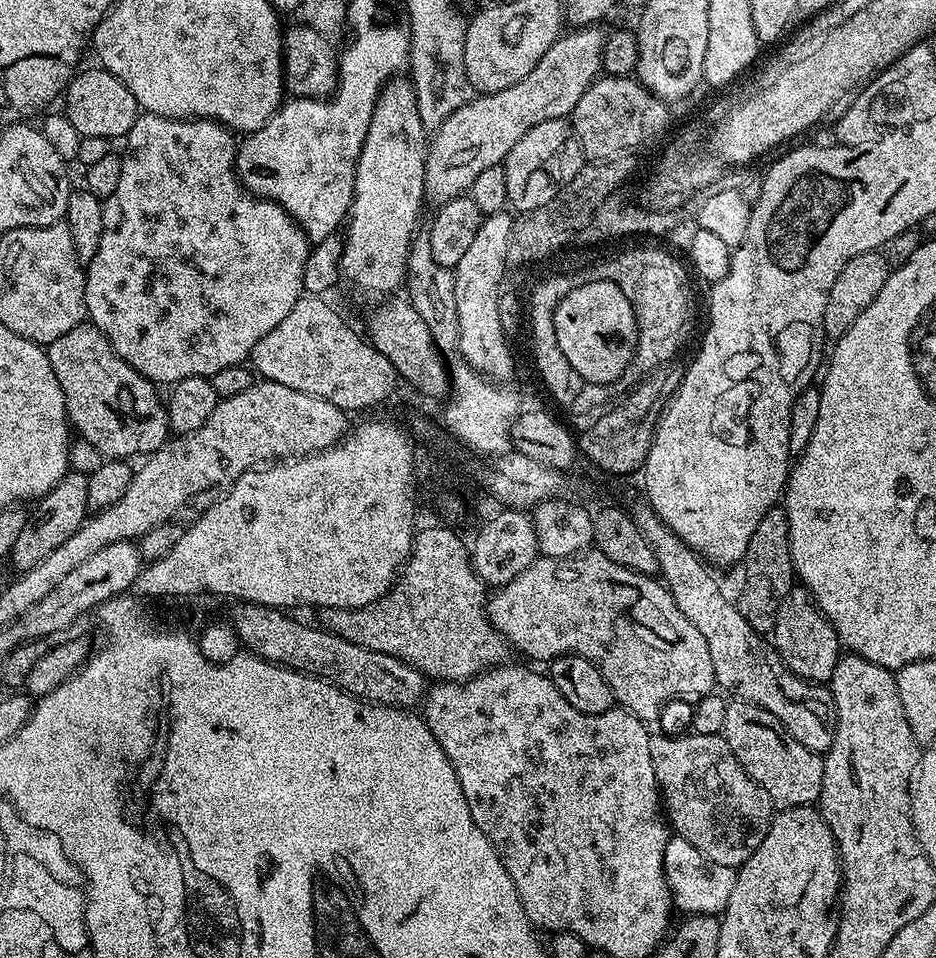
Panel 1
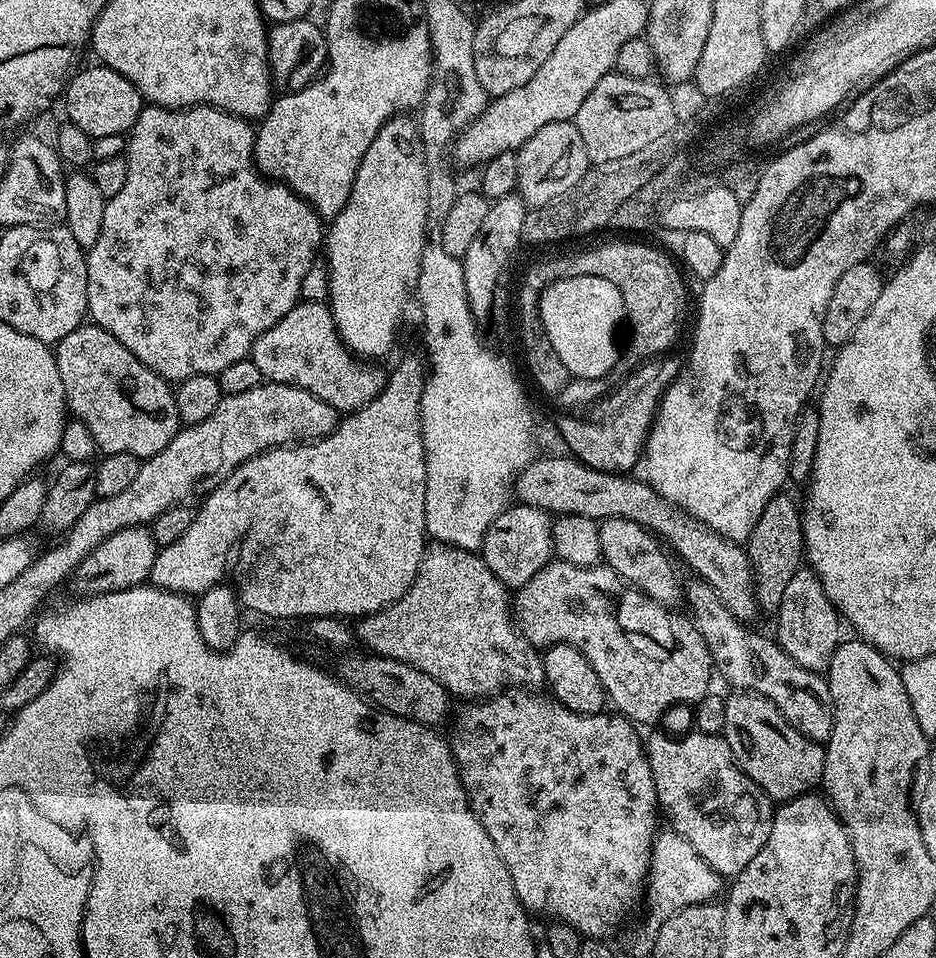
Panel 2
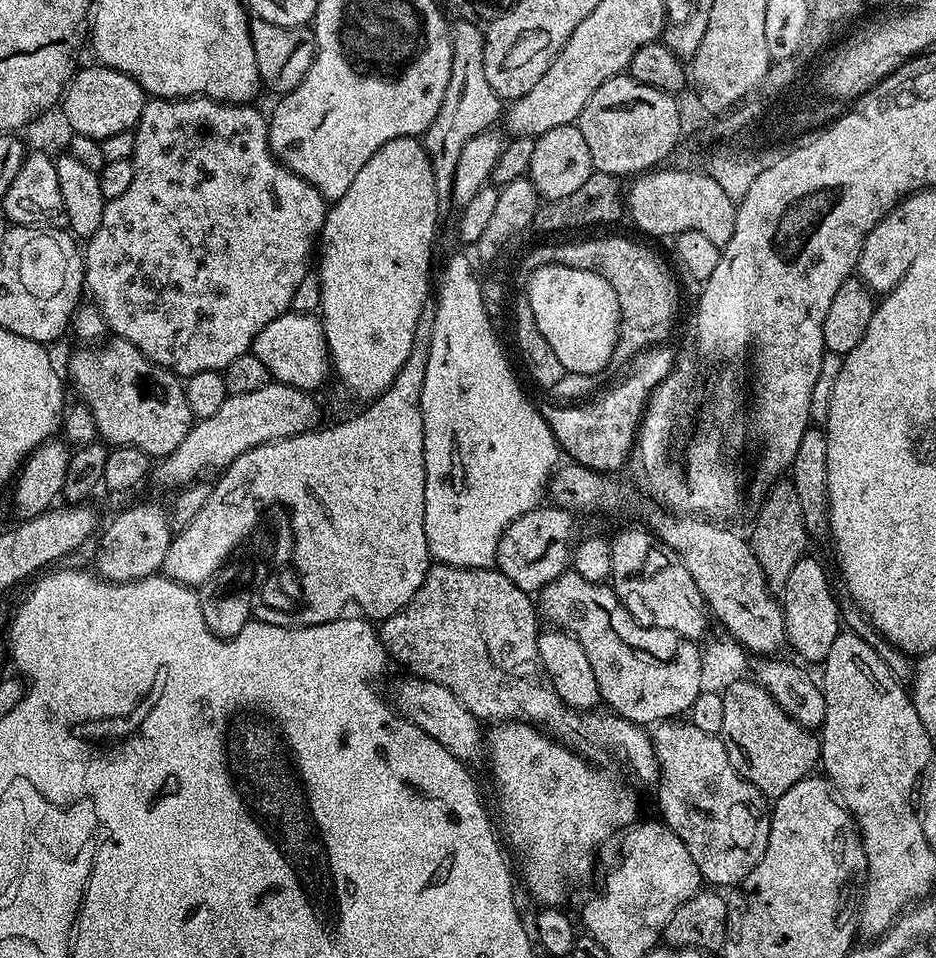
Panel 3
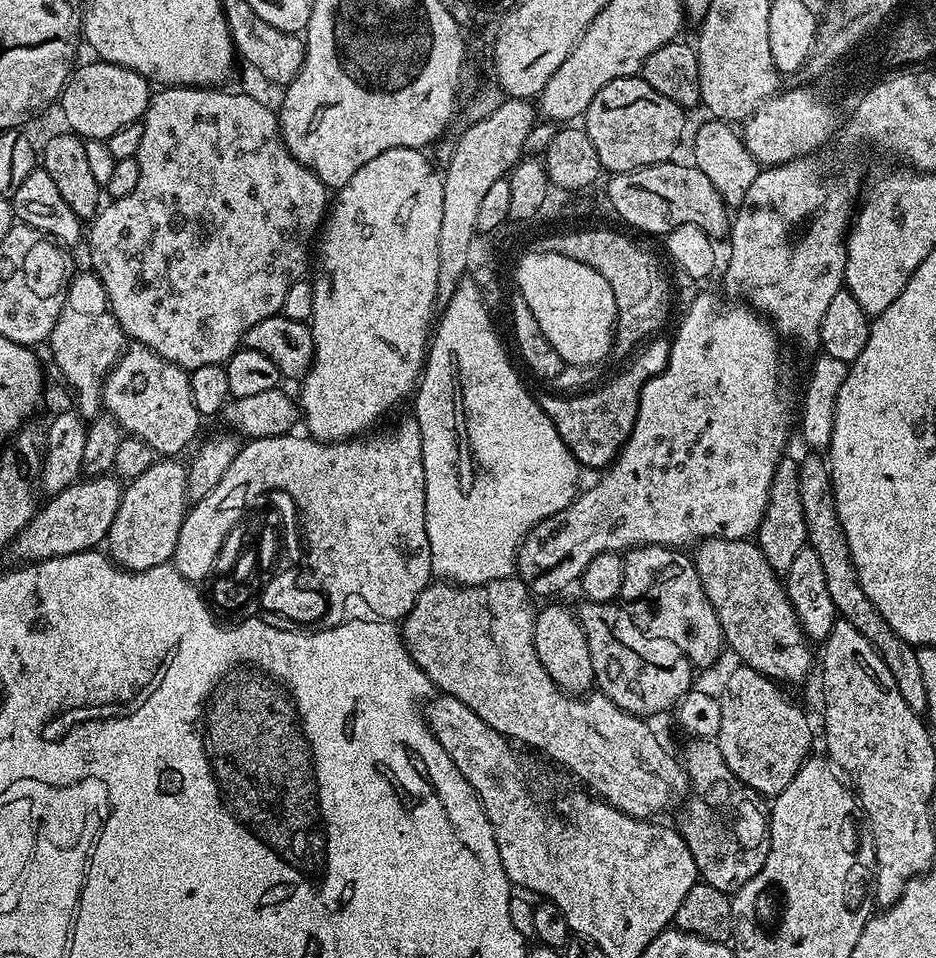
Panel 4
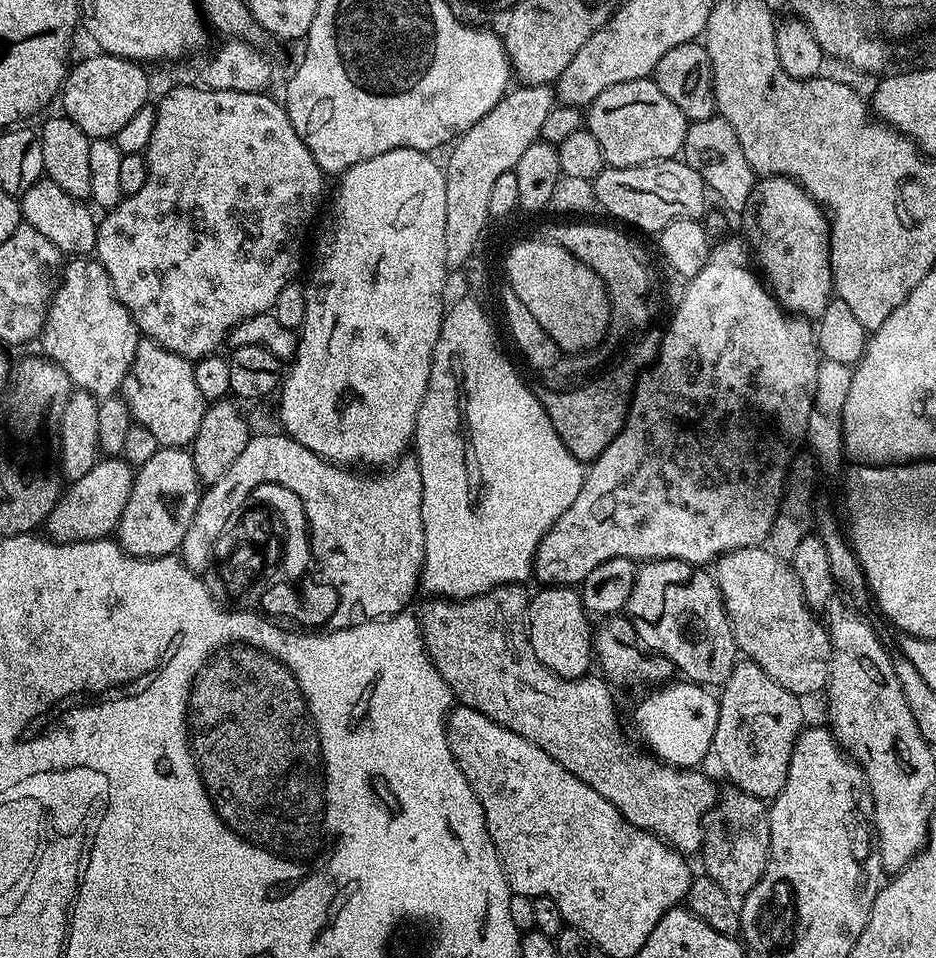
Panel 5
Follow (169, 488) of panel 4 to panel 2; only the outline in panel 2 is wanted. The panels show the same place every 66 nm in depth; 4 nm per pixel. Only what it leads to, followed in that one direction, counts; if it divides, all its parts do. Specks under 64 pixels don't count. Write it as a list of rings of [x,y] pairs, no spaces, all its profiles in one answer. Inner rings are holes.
[[[151,527],[127,528],[110,534],[110,538],[106,538],[106,542],[95,548],[76,568],[74,581],[80,591],[77,593],[101,596],[107,592],[139,588],[151,577],[157,551],[158,545]]]

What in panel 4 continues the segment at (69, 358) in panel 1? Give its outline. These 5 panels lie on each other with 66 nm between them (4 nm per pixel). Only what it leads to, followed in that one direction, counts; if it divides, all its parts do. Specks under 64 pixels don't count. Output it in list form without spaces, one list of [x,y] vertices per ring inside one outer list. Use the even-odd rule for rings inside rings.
[[[132,342],[125,347],[124,355],[116,361],[104,379],[102,404],[107,415],[111,416],[125,433],[142,438],[142,442],[150,442],[150,446],[160,458],[179,457],[179,452],[201,435],[199,432],[202,417],[198,406],[194,406],[194,398],[190,394],[188,372],[176,364],[166,362],[145,344]]]

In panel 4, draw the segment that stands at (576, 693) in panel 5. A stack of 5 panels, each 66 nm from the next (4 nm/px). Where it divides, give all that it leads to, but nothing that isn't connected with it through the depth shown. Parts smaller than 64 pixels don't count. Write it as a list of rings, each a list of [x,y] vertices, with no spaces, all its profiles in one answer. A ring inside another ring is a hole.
[[[515,575],[507,576],[501,580],[492,580],[489,584],[479,584],[478,586],[464,586],[463,584],[454,584],[451,582],[432,582],[428,587],[418,594],[414,606],[408,615],[402,621],[402,639],[410,658],[430,678],[433,689],[439,690],[443,695],[458,698],[462,706],[470,706],[486,726],[498,730],[502,735],[507,736],[509,741],[517,745],[525,746],[529,744],[532,748],[537,748],[540,752],[545,752],[556,764],[561,764],[568,772],[573,772],[581,780],[585,789],[591,790],[599,799],[611,808],[617,808],[620,812],[625,812],[628,816],[635,816],[637,820],[647,820],[649,818],[659,817],[659,812],[664,812],[667,808],[672,808],[681,798],[687,797],[690,789],[688,786],[688,776],[684,773],[684,765],[679,759],[676,760],[660,745],[660,740],[656,737],[656,732],[651,728],[647,719],[635,716],[633,712],[622,710],[610,698],[606,698],[603,692],[593,690],[584,696],[569,696],[546,674],[542,667],[542,662],[538,662],[538,650],[534,650],[534,622],[536,621],[536,612],[534,607],[534,597],[524,583]]]

